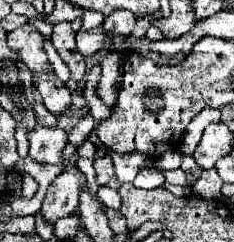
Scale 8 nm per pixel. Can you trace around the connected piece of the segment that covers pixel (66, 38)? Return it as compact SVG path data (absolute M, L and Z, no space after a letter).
M57 23L53 27L53 47L61 55L61 59L67 63L73 81L81 83L85 79L87 67L85 67L83 55L79 53L79 49L75 45L75 31L71 29L69 23Z

